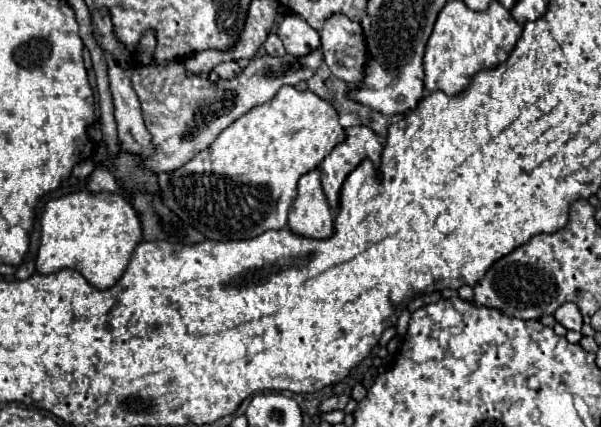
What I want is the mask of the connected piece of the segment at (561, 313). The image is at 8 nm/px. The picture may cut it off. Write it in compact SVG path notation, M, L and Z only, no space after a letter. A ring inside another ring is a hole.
M566 302L562 304L556 312L554 312L554 318L566 326L568 330L580 330L582 328L582 314L578 310L578 306L574 302Z

